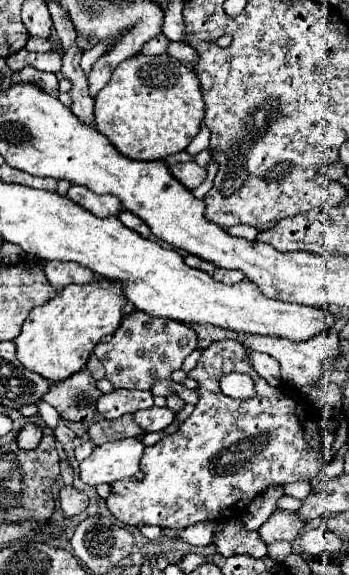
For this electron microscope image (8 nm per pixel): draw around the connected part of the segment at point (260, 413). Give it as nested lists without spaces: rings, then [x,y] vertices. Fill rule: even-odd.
[[[236,340],[212,342],[188,372],[188,378],[198,382],[200,400],[194,412],[176,434],[144,450],[140,460],[142,480],[126,478],[112,484],[106,506],[114,518],[128,526],[144,522],[178,530],[202,520],[232,520],[266,488],[318,476],[320,464],[324,464],[322,434],[328,410],[320,416],[298,396],[272,388],[254,372],[242,344]],[[230,372],[252,376],[256,396],[248,400],[224,396],[220,378]]]

